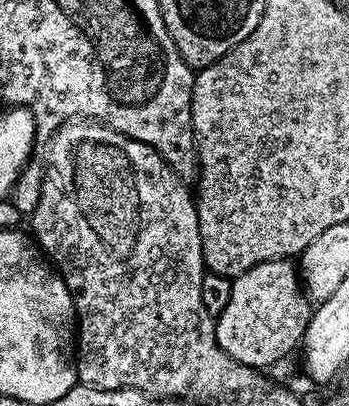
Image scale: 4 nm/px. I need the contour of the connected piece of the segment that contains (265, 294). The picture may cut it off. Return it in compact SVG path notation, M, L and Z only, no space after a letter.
M292 261L261 262L232 279L232 283L231 300L215 318L217 346L227 356L239 360L239 364L266 368L302 345L311 317L311 302Z

